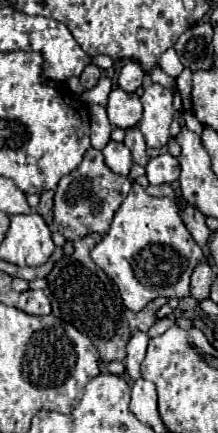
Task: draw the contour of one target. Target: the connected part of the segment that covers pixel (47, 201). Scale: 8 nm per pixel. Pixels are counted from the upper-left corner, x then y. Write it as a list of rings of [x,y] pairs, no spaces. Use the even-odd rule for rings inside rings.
[[[44,191],[36,207],[36,211],[46,219],[46,223],[52,223],[52,199],[54,199],[54,191]]]

